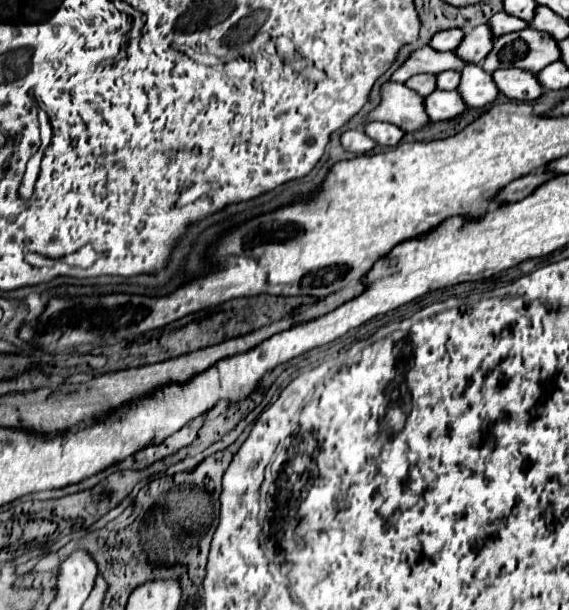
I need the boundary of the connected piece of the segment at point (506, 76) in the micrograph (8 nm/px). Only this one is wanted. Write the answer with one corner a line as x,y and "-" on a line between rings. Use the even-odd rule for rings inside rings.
496,69
492,73
496,87
512,101
534,101
540,97
540,81
536,79
534,73
530,71
520,71
520,69

